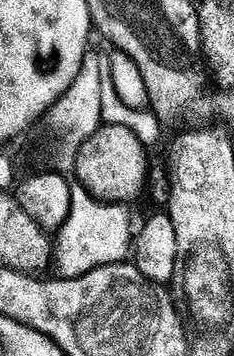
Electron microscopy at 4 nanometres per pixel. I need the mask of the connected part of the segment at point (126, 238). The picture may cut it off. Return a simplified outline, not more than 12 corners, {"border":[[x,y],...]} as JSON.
{"border":[[75,205],[55,241],[60,276],[126,262],[131,217]]}

